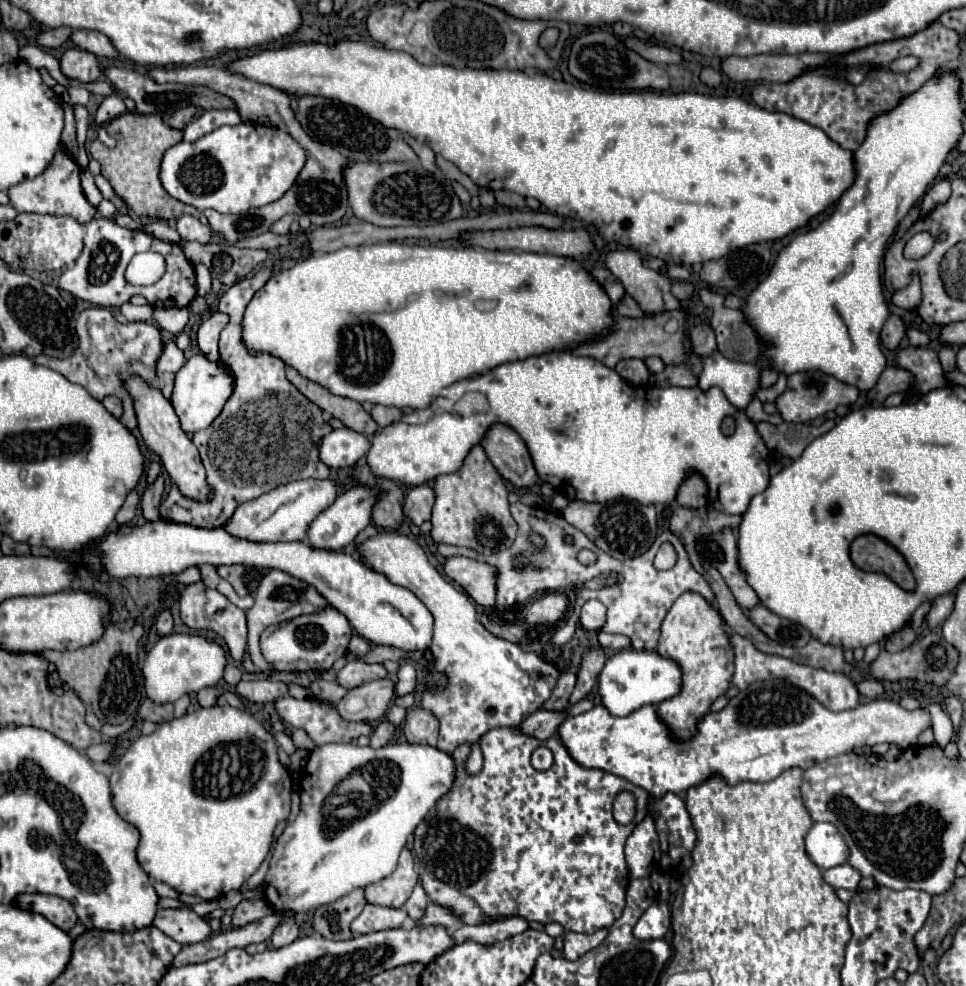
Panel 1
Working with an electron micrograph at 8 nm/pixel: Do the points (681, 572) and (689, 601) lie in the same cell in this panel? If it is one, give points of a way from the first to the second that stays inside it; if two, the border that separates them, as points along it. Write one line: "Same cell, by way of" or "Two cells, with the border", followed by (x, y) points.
Two cells, with the border (656, 651), (660, 638), (661, 624), (669, 613), (671, 606), (675, 603), (675, 600), (683, 592), (689, 590), (699, 592), (710, 603), (716, 605)

